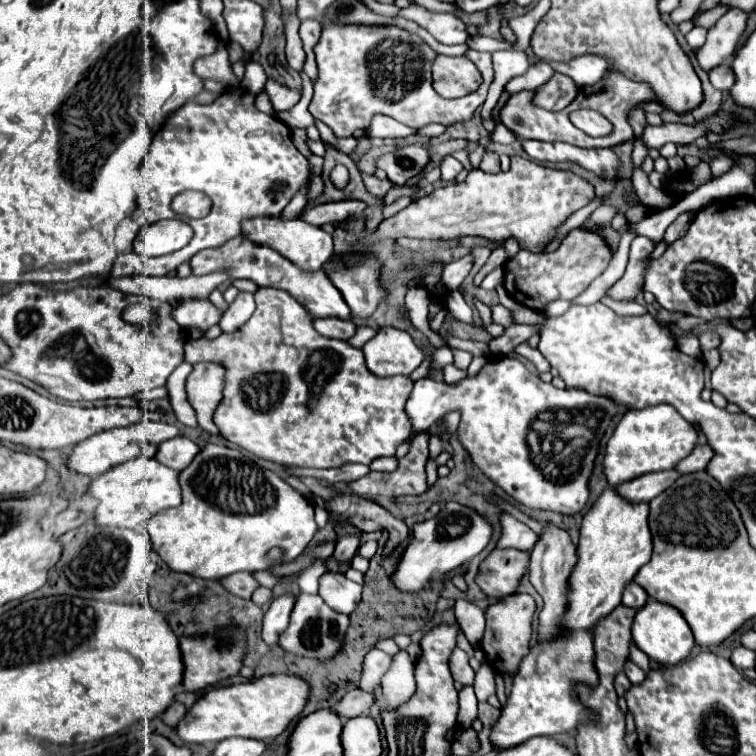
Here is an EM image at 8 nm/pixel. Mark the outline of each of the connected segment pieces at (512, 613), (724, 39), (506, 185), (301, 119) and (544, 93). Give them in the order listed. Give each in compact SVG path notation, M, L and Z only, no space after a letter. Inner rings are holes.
M528 594L506 596L500 604L492 604L486 610L486 632L480 642L480 648L486 652L486 664L492 670L496 670L500 674L510 674L510 672L518 670L522 658L528 654L534 610L536 610L536 602Z
M730 8L710 30L706 44L696 52L698 64L704 70L712 70L728 62L736 50L736 44L746 28L748 14L738 8Z
M512 156L508 172L486 174L480 168L474 168L464 182L446 184L436 188L432 194L408 204L394 218L384 220L378 226L378 232L368 236L358 246L358 252L368 250L380 238L398 240L400 236L420 240L456 240L464 236L478 236L496 244L514 238L518 240L520 248L542 252L554 240L558 232L556 228L560 228L570 214L584 208L592 200L592 186L576 174L544 168L528 158ZM436 192L442 196L440 200L432 200Z
M302 70L302 84L304 84L304 92L302 92L302 100L290 110L290 112L280 112L278 118L288 124L290 128L308 128L314 126L314 116L308 112L308 104L312 100L312 80L308 78L308 74Z
M554 74L544 86L536 88L536 104L548 110L562 110L576 98L576 82L566 74Z

